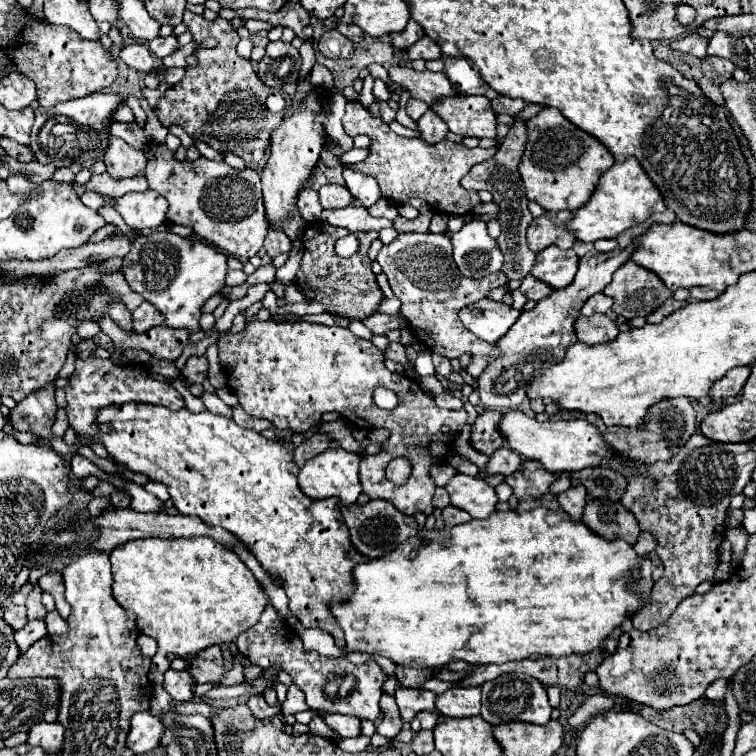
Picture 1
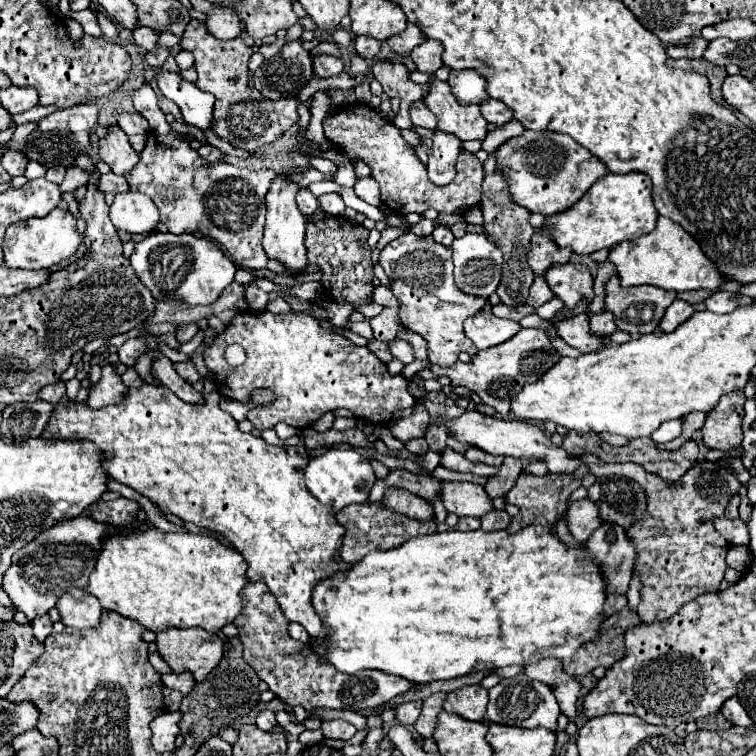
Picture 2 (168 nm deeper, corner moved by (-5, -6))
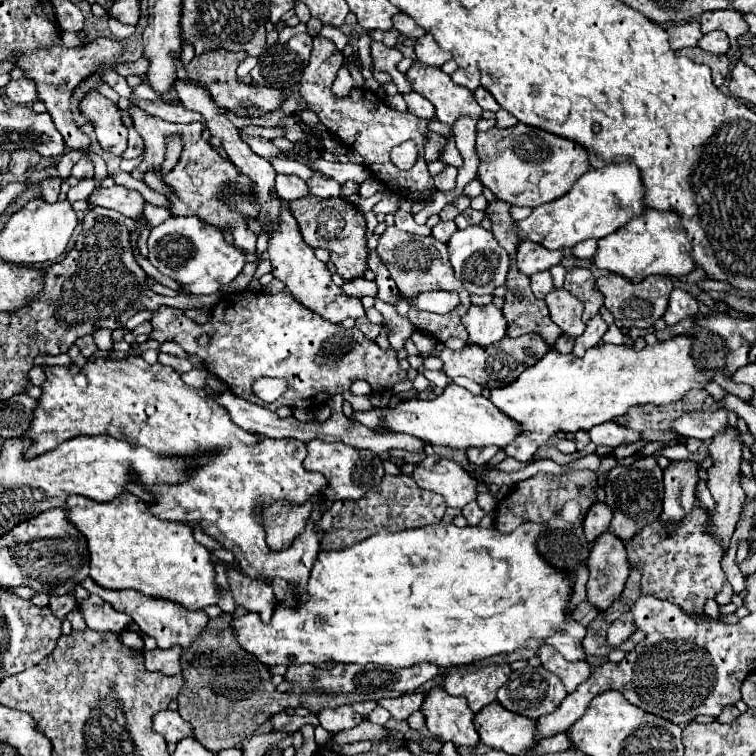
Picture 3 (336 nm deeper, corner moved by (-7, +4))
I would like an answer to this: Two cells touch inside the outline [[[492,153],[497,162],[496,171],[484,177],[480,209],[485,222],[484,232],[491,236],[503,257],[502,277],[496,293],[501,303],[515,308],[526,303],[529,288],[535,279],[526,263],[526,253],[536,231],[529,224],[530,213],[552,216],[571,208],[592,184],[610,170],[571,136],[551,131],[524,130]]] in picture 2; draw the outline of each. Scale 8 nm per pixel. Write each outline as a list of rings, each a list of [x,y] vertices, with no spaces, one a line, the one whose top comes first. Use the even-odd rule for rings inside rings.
[[[524,130],[522,134],[510,138],[492,153],[497,162],[496,171],[504,174],[511,201],[526,208],[529,213],[539,213],[542,216],[552,216],[571,208],[591,188],[592,184],[610,171],[571,136],[551,131]]]
[[[493,171],[491,175],[484,177],[480,203],[485,222],[483,224],[484,232],[491,236],[491,240],[501,250],[503,257],[502,277],[496,293],[501,298],[501,303],[503,302],[511,308],[521,306],[528,300],[529,288],[535,279],[533,271],[530,271],[529,265],[526,263],[526,253],[530,250],[531,237],[536,231],[536,228],[529,224],[529,210],[511,201],[504,174],[500,171]]]

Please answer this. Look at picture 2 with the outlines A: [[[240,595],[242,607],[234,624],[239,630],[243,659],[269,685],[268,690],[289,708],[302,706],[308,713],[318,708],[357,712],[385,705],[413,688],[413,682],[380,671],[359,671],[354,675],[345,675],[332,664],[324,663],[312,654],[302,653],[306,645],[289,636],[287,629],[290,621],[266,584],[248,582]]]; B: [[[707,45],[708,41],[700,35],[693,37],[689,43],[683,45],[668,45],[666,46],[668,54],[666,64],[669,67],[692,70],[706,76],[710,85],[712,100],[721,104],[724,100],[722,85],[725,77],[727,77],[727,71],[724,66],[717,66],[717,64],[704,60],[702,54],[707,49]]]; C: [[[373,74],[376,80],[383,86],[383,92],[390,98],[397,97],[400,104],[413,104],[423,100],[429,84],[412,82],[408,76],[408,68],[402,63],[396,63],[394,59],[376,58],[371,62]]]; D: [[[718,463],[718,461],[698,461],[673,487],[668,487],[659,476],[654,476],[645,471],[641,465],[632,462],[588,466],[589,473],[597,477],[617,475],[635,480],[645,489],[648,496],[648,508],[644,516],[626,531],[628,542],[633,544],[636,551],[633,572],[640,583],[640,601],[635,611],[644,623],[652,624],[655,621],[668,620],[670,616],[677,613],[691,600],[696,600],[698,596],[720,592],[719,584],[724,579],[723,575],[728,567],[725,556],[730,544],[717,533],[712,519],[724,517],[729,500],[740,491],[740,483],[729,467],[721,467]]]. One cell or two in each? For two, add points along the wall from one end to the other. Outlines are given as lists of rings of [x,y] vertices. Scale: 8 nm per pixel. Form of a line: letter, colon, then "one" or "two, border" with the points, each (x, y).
A: one
B: two, border (668, 57), (685, 57), (701, 57)
C: one
D: one

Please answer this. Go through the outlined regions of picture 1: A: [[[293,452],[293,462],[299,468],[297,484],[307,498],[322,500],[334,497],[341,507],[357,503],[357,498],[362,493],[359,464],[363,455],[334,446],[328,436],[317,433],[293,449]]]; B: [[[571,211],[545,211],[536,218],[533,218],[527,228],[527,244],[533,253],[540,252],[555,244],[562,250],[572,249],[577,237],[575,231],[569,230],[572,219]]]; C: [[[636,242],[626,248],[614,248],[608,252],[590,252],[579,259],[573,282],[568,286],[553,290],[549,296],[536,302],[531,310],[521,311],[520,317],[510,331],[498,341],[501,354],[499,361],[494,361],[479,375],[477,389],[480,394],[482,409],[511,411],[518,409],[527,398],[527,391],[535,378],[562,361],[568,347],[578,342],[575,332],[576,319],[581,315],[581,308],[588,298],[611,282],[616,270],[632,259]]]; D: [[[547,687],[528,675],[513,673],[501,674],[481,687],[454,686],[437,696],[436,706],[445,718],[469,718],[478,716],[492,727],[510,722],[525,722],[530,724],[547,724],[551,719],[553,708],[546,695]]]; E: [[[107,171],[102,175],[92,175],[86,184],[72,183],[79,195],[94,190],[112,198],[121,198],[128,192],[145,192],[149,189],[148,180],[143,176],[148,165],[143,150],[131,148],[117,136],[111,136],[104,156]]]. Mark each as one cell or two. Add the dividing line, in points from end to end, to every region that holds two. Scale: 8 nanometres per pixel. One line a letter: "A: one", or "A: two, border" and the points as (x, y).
A: two, border (332, 445), (308, 459), (300, 468)
B: one
C: one
D: two, border (481, 687), (480, 701), (479, 714)
E: two, border (106, 171), (115, 178), (142, 175)

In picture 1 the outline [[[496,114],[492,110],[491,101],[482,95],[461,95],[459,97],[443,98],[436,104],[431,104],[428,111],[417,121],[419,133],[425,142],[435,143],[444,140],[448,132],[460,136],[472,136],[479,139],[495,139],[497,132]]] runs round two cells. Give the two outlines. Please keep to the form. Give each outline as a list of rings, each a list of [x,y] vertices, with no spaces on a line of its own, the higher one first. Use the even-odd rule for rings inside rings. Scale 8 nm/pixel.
[[[461,95],[443,98],[431,107],[447,124],[449,132],[479,139],[495,139],[496,114],[491,101],[482,95]]]
[[[430,106],[428,111],[417,121],[419,133],[425,142],[435,143],[444,140],[449,132],[447,124]]]

